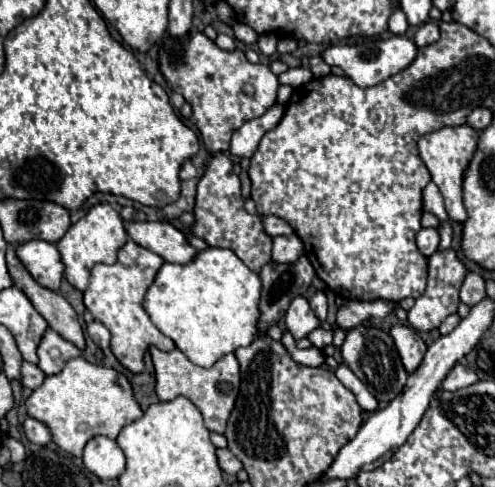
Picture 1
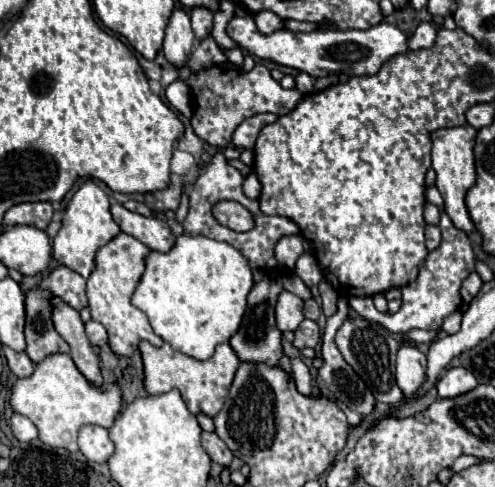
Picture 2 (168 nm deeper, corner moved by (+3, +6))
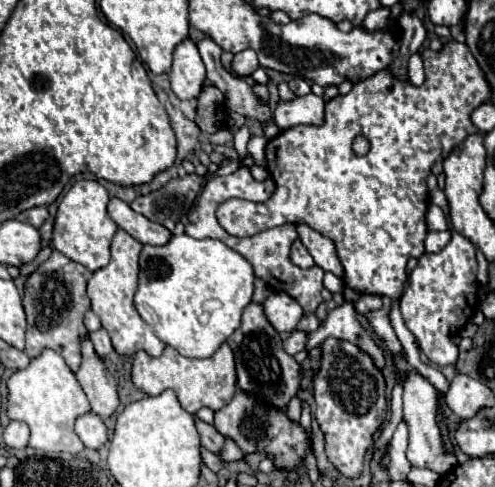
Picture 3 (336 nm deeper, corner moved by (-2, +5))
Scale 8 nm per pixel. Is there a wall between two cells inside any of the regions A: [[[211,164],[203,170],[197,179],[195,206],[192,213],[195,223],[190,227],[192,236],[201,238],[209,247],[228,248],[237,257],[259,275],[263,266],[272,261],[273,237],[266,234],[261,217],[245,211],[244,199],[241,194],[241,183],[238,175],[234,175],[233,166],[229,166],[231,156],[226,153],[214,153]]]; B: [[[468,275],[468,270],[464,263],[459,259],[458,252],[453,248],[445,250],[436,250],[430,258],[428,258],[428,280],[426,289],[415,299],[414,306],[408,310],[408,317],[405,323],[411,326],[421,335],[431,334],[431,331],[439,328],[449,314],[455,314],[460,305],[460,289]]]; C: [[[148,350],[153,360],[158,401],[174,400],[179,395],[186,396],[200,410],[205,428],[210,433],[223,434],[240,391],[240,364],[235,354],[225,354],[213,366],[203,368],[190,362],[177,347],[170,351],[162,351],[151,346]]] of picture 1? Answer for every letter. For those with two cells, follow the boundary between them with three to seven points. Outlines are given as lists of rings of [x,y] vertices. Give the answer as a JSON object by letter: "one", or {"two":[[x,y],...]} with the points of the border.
{"A":"one","B":"one","C":"one"}

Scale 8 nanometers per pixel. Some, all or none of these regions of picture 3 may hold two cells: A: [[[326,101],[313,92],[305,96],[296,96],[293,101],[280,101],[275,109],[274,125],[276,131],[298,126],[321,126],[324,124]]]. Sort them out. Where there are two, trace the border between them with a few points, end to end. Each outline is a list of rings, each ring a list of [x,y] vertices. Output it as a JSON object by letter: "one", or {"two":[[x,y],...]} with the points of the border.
{"A":"one"}

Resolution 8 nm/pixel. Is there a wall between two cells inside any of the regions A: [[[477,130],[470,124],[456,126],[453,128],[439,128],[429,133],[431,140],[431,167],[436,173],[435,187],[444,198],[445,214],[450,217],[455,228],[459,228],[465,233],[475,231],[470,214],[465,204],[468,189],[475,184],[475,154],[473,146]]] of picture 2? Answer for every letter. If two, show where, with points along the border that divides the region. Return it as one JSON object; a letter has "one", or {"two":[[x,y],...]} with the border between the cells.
{"A":"one"}

